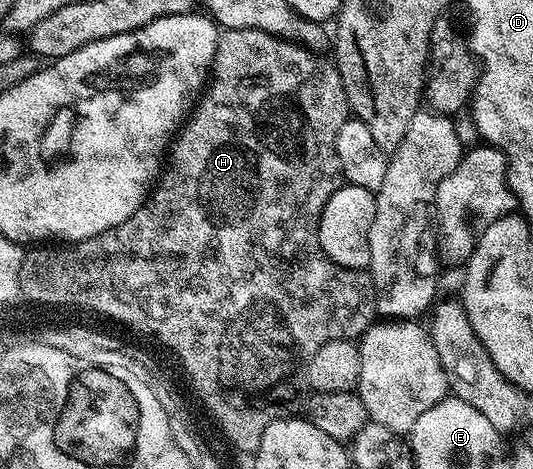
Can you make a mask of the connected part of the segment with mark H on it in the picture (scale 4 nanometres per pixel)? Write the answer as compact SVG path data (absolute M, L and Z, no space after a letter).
M224 29L222 33L220 33L219 43L215 49L215 60L211 63L209 81L206 83L205 89L202 91L201 97L198 99L195 109L191 111L185 125L180 129L179 133L175 135L169 147L169 157L166 159L165 169L162 171L161 177L158 179L157 185L152 189L147 201L137 208L137 212L133 212L133 216L129 220L125 220L121 224L117 224L113 228L109 228L97 236L84 238L83 241L74 244L51 244L48 245L51 246L48 250L39 250L43 248L28 249L23 255L23 263L21 264L21 293L25 292L30 294L31 298L42 299L43 302L76 302L82 303L85 306L94 307L96 310L106 311L107 314L114 314L116 318L134 323L134 326L142 327L142 330L154 331L163 342L168 342L170 346L175 347L175 350L186 359L187 366L190 367L191 375L194 375L195 383L198 383L199 390L203 393L203 398L207 399L207 403L210 403L212 410L215 411L215 414L218 414L219 421L222 422L219 428L221 434L227 437L228 440L239 449L237 450L239 452L254 452L258 450L261 444L261 436L265 436L265 428L269 428L269 424L273 424L278 418L292 417L292 415L296 413L295 405L299 402L299 389L304 389L305 386L307 361L311 359L313 352L317 352L317 348L321 348L327 342L331 341L332 338L346 338L348 340L358 339L372 326L377 318L375 289L371 287L370 273L368 273L367 270L354 270L353 268L345 268L341 264L337 264L321 248L319 221L323 215L323 209L329 200L329 196L333 196L333 192L338 190L341 183L344 181L343 172L339 169L339 157L337 156L337 148L335 145L337 144L337 132L341 132L341 124L345 124L348 120L349 107L347 105L347 97L345 96L345 88L341 84L341 76L337 72L334 61L327 59L326 62L325 59L318 58L315 53L316 51L314 49L308 48L298 41L278 34L270 34L264 30Z

